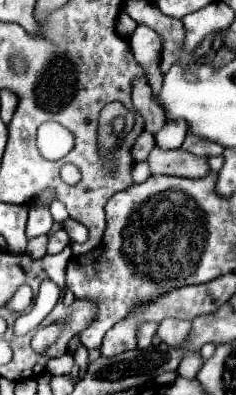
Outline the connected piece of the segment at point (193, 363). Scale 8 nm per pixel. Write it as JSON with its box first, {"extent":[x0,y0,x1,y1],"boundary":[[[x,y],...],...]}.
{"extent":[177,353,203,379],"boundary":[[[191,353],[191,355],[185,355],[185,357],[183,357],[177,373],[179,373],[181,377],[185,377],[185,379],[195,379],[197,371],[201,369],[201,365],[203,365],[203,361],[201,361],[199,353]]]}

